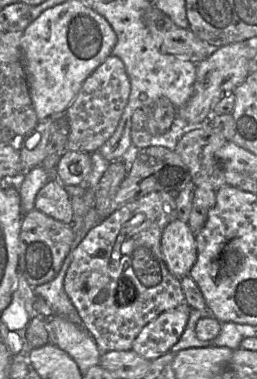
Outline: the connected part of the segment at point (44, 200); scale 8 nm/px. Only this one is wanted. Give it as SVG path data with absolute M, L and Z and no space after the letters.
M51 177L38 191L35 209L66 224L73 221L73 208L69 193L56 177Z

